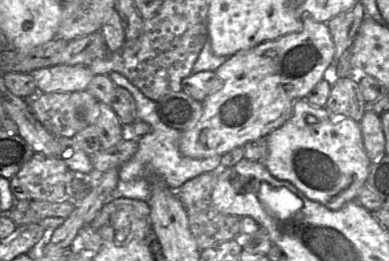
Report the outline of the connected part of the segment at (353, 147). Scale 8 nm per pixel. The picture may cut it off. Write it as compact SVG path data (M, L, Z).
M305 98L297 100L291 117L268 135L267 155L259 162L264 163L272 176L292 183L308 199L330 210L339 210L347 202L357 200L360 189L367 183L372 164L364 148L360 122L345 118L339 123L333 123L325 107L315 107Z

